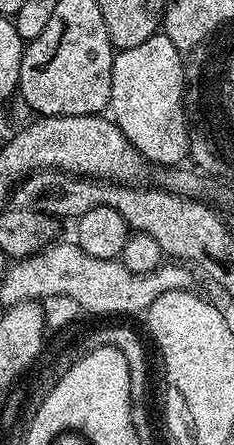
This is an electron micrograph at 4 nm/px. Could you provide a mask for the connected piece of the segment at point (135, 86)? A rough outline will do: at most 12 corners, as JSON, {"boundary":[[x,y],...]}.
{"boundary":[[165,33],[121,48],[109,114],[147,164],[185,164],[188,71]]}

